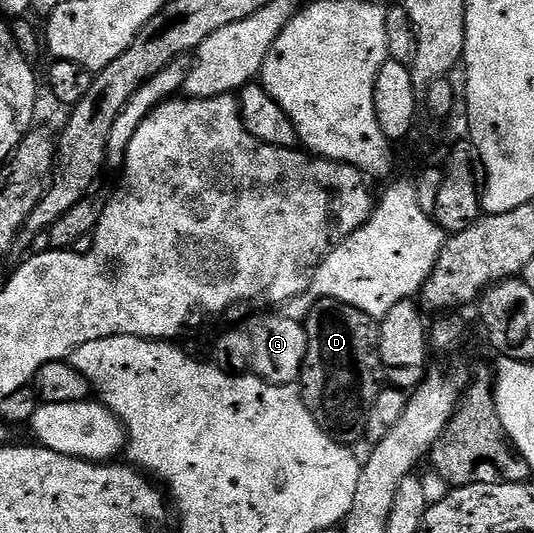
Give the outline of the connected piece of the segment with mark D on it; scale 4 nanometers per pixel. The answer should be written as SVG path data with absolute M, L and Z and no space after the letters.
M321 299L316 302L317 306L314 307L313 310L309 313L309 318L304 318L303 324L305 326L305 334L307 335L307 355L305 356L305 362L303 363L303 371L301 372L301 380L299 382L299 388L301 390L301 398L305 400L305 406L309 408L311 411L311 415L313 418L319 423L319 427L324 433L328 433L330 437L334 437L336 441L339 442L340 445L348 445L350 447L356 446L356 441L359 442L365 436L365 428L367 427L367 414L371 411L371 407L375 403L375 398L379 395L379 391L383 387L383 370L381 368L381 356L379 355L379 343L381 342L381 331L378 325L378 322L371 315L367 315L363 311L359 311L359 307L355 307L354 305L350 305L348 301L330 301L328 299Z

